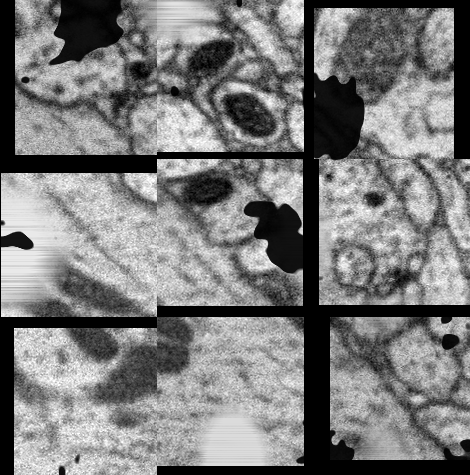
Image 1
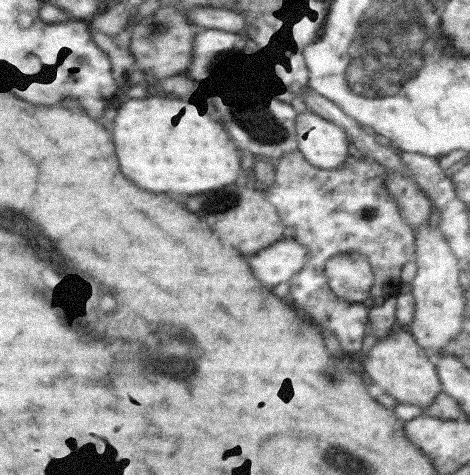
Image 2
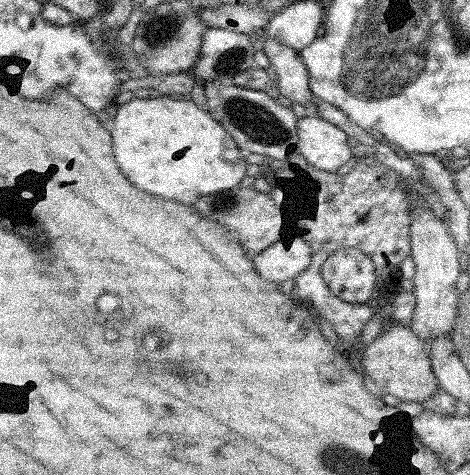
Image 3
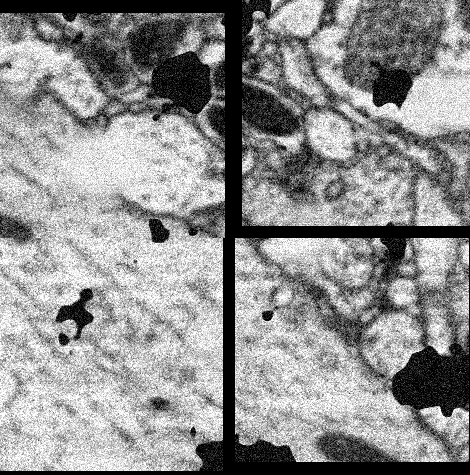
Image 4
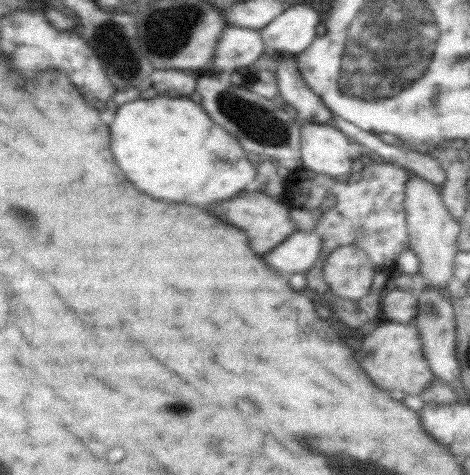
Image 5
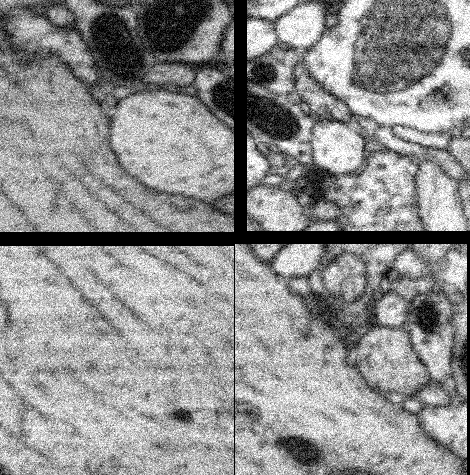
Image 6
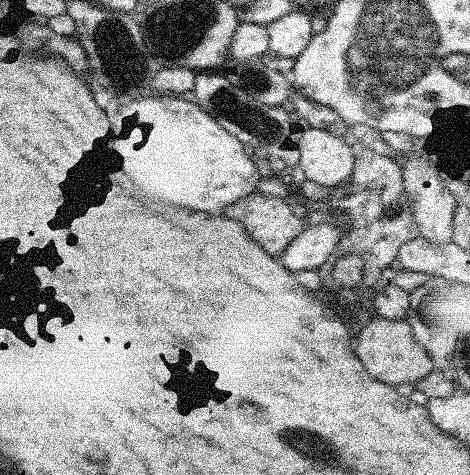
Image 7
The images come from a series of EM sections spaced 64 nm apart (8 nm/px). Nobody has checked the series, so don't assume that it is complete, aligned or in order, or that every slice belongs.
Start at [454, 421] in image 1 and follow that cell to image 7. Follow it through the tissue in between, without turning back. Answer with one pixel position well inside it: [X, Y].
[464, 417]

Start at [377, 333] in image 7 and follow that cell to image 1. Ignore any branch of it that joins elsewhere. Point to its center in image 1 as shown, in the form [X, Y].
[427, 367]

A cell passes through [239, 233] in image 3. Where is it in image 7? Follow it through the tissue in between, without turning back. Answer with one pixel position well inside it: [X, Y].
[269, 222]

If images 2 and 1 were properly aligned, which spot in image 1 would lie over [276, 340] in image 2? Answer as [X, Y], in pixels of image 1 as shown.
[267, 330]

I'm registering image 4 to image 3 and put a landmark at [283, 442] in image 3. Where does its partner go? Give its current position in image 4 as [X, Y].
[282, 428]

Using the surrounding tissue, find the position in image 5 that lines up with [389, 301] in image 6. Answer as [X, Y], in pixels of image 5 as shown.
[393, 295]

